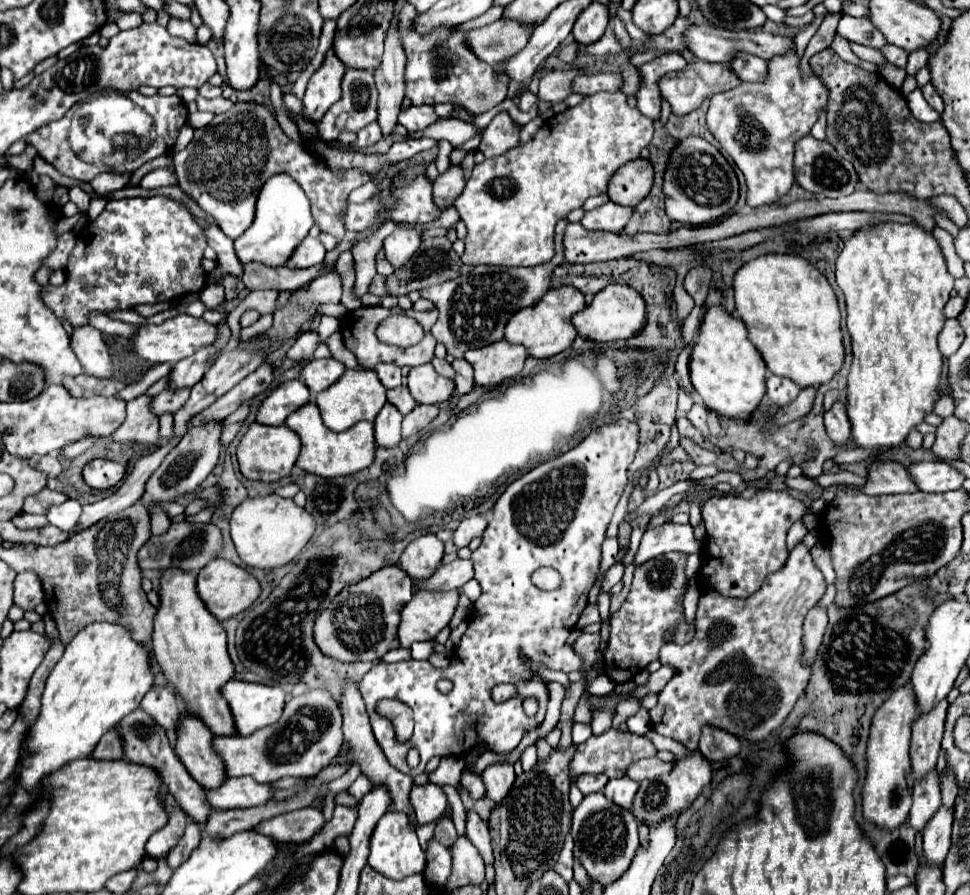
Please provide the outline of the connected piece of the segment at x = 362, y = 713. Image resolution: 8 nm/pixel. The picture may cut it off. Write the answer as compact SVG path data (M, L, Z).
M344 681L342 685L342 699L340 699L340 709L342 709L342 715L344 715L344 739L350 743L352 747L352 755L350 757L338 757L334 759L334 763L340 763L340 761L356 761L362 769L362 773L366 773L374 783L380 783L380 781L386 781L388 787L390 787L390 793L392 793L392 809L394 811L402 811L406 815L410 815L410 821L416 823L414 819L414 813L410 811L410 803L406 803L406 795L410 793L410 787L414 785L412 783L412 777L410 775L402 775L398 769L390 767L390 763L386 763L386 757L382 755L382 749L378 747L378 743L374 743L374 733L370 729L370 723L368 723L368 713L366 713L366 705L364 705L364 699L358 691L358 685L354 681Z

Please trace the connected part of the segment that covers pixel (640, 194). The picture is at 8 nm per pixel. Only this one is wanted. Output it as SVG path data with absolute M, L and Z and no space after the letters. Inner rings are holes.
M636 159L622 165L608 183L608 197L618 205L636 207L654 183L654 171L648 159Z

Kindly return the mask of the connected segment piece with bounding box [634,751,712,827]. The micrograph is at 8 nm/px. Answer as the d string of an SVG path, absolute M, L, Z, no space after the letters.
M690 751L688 755L674 761L674 767L670 773L662 775L660 779L654 779L654 781L642 781L640 783L638 795L634 799L636 819L642 819L652 827L654 823L658 823L660 817L664 819L670 813L686 811L694 803L694 799L702 793L702 789L710 783L710 779L712 779L710 763L704 759L704 755L700 751Z

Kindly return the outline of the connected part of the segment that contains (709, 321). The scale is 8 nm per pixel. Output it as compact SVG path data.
M722 305L708 307L708 311L704 313L688 367L692 385L700 393L704 407L716 409L720 415L738 417L740 413L754 413L764 397L764 359L748 339L748 331L742 319L730 315Z

